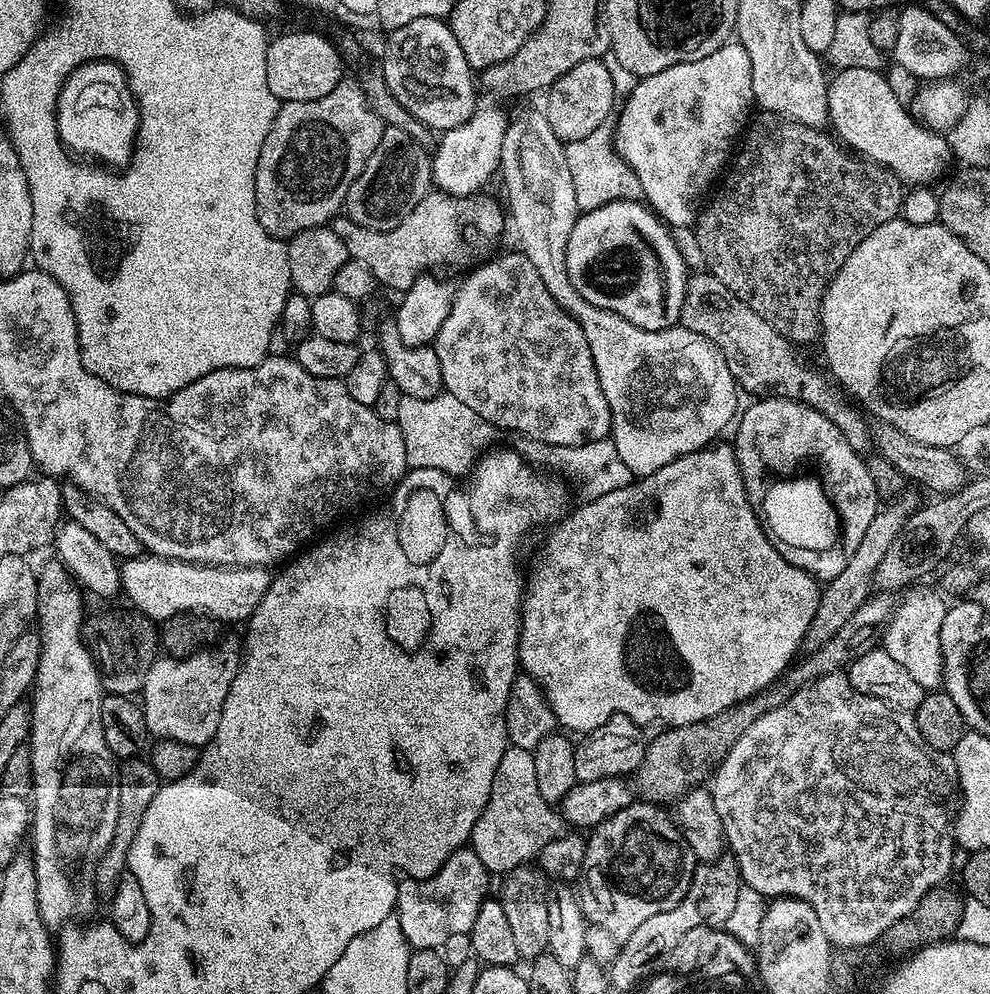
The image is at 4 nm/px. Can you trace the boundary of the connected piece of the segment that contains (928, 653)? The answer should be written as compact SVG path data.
M916 586L903 593L904 601L895 605L891 620L882 632L882 647L894 662L899 662L926 690L941 687L944 678L942 662L942 618L946 618L948 608L943 595L935 596L928 588Z

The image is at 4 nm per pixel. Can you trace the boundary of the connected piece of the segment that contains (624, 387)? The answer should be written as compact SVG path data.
M516 120L513 124L511 121L505 127L499 167L508 183L507 207L510 209L510 220L511 223L512 220L516 223L516 228L520 231L519 251L532 263L534 270L538 270L538 278L542 278L546 290L550 290L550 298L554 298L554 302L558 302L558 306L562 306L562 310L566 310L566 314L570 314L570 318L582 326L582 334L586 334L586 346L590 346L594 370L598 370L598 382L602 382L602 394L606 394L606 402L610 406L610 438L619 457L637 477L649 476L654 474L654 470L662 470L662 466L686 454L709 447L717 439L715 436L728 423L733 423L737 415L738 385L730 374L730 366L726 366L726 358L722 358L714 342L702 338L702 334L694 334L683 326L663 328L657 332L642 330L634 326L634 322L626 322L626 318L614 314L614 310L602 310L602 306L586 302L586 298L574 290L566 270L566 246L570 230L574 230L576 225L578 209L574 182L567 169L564 151L561 141L557 140L553 132L531 132L524 120Z

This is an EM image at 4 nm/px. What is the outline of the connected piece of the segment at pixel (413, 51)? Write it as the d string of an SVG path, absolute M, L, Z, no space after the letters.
M434 17L415 18L414 22L408 22L400 29L387 37L388 45L384 48L384 60L382 67L388 93L406 109L418 122L422 122L425 128L431 128L437 133L443 134L452 127L460 127L466 122L478 108L476 92L478 84L474 79L474 70L466 62L466 56L462 54L462 48L458 46L458 40L448 28L443 19Z

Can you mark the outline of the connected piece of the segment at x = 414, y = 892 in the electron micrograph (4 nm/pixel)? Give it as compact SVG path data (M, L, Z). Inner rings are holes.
M465 846L457 852L452 852L450 858L446 858L446 862L430 878L425 880L412 878L404 882L408 884L401 883L396 893L394 912L400 918L402 934L409 949L434 948L439 950L442 942L446 942L446 938L452 937L453 934L471 933L474 918L478 918L478 910L489 895L488 879L490 879L490 873L488 867L482 862L482 858L478 858L478 854L470 846Z

